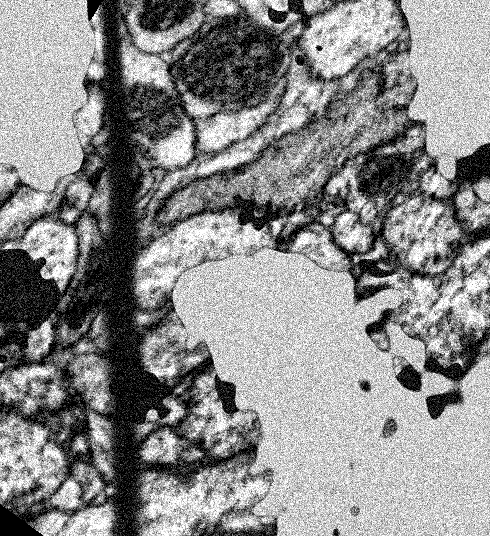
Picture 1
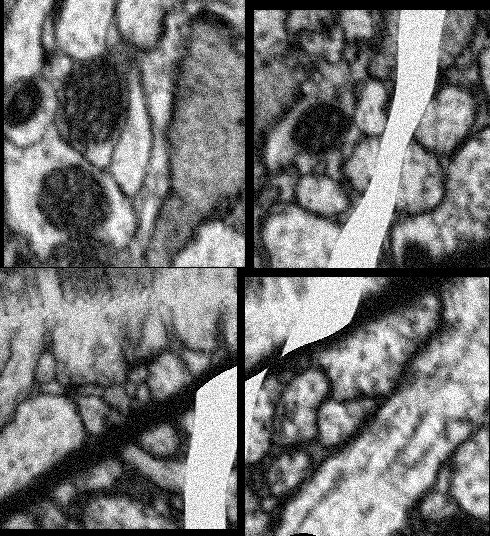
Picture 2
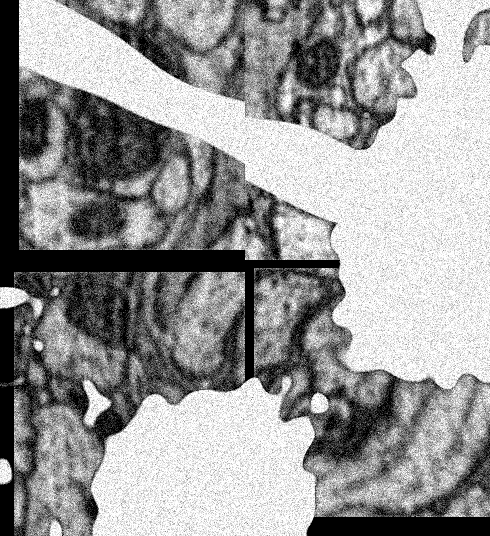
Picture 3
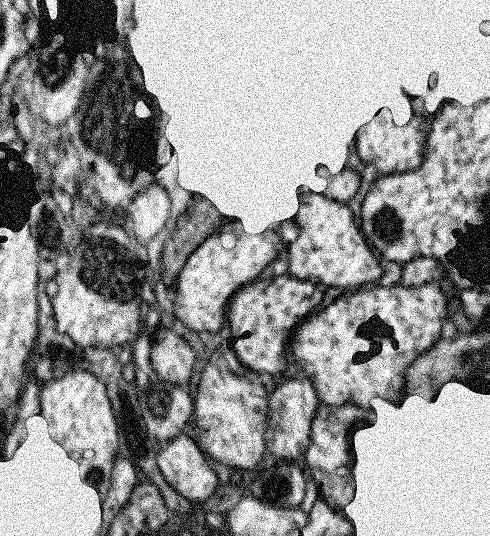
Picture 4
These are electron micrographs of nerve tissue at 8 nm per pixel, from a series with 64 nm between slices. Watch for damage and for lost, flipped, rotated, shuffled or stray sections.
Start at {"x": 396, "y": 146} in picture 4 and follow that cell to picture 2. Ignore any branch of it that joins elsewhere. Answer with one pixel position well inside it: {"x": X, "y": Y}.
{"x": 406, "y": 179}

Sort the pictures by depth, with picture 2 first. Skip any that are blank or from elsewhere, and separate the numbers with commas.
2, 1, 3, 4

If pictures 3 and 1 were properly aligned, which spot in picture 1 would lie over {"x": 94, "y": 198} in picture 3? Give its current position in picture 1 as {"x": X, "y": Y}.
{"x": 159, "y": 92}

